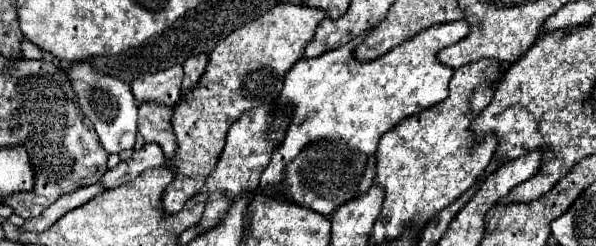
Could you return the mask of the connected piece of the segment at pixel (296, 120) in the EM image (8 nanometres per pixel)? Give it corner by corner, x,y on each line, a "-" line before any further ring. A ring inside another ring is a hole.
466,20
432,26
424,30
424,34
402,42
386,56
366,64
358,62
354,56
354,50
362,40
356,36
346,46
334,48
318,58
304,58
296,62
288,70
284,88
276,100
280,108
292,108
290,126
282,144
274,150
268,168
262,172
260,186
274,190
276,184
282,182
284,166
294,160
294,156
298,156
306,144
320,138
344,140
354,150
368,156
374,154
380,138
402,118
430,108
448,96
448,82
454,70
440,64
438,52
466,38
468,32
470,26
-
352,66
358,66
358,70

